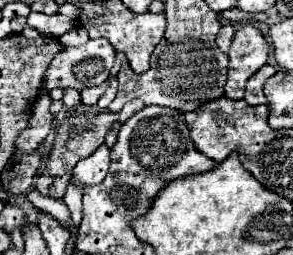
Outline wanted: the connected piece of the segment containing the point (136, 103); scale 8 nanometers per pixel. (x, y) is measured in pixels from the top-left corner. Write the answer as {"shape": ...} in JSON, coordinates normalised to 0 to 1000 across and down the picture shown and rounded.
{"shape":[[[447,392],[433,400],[406,439],[290,439],[290,447],[263,447],[263,455],[229,455],[201,502],[195,502],[195,525],[188,525],[188,557],[174,565],[174,588],[167,588],[167,635],[160,651],[147,659],[140,690],[126,698],[119,714],[119,737],[154,761],[154,769],[181,769],[181,776],[208,776],[222,761],[222,737],[229,737],[229,714],[235,714],[235,690],[242,690],[242,667],[249,651],[311,612],[345,565],[352,565],[352,541],[365,533],[365,518],[379,510],[379,494],[392,478],[413,478],[413,471],[440,471],[454,447],[468,447],[495,408],[481,392]]]}

